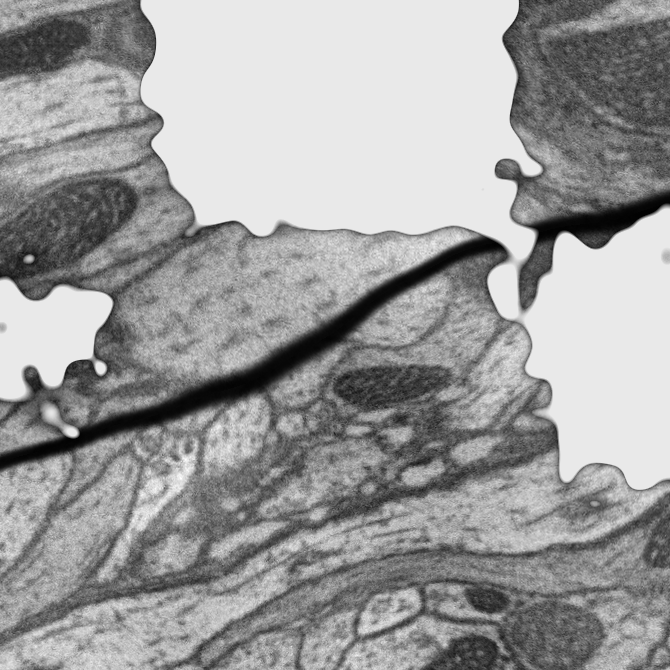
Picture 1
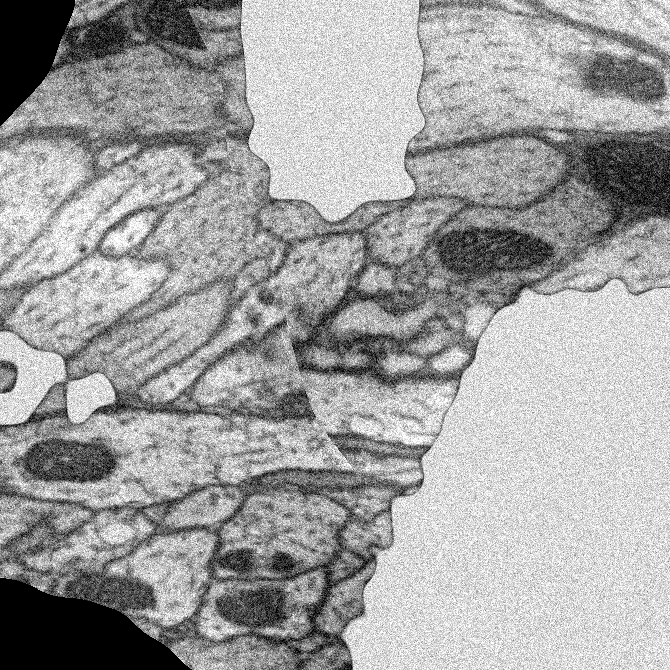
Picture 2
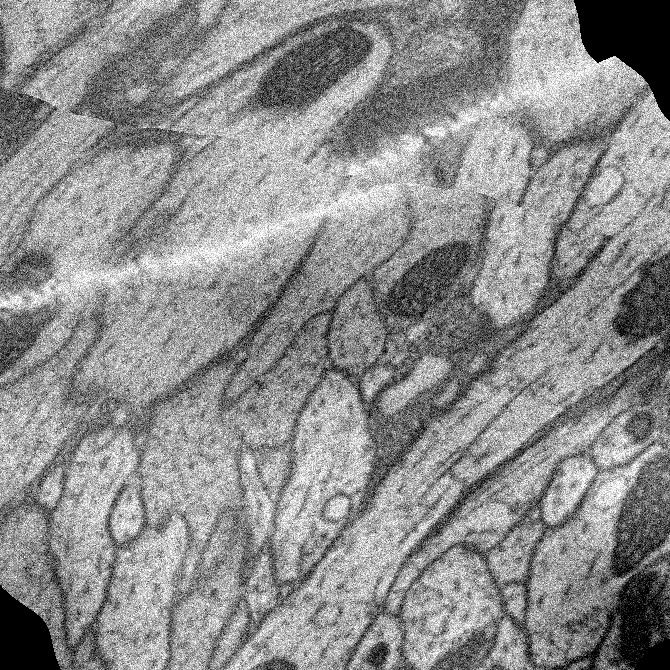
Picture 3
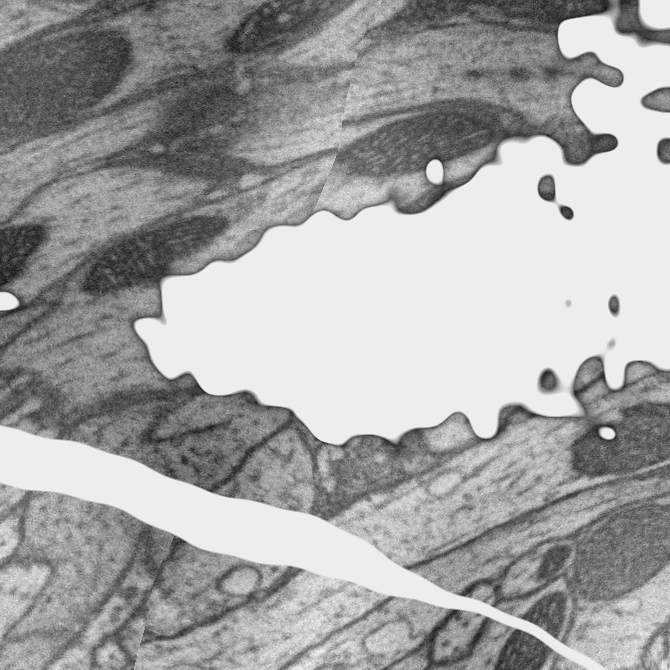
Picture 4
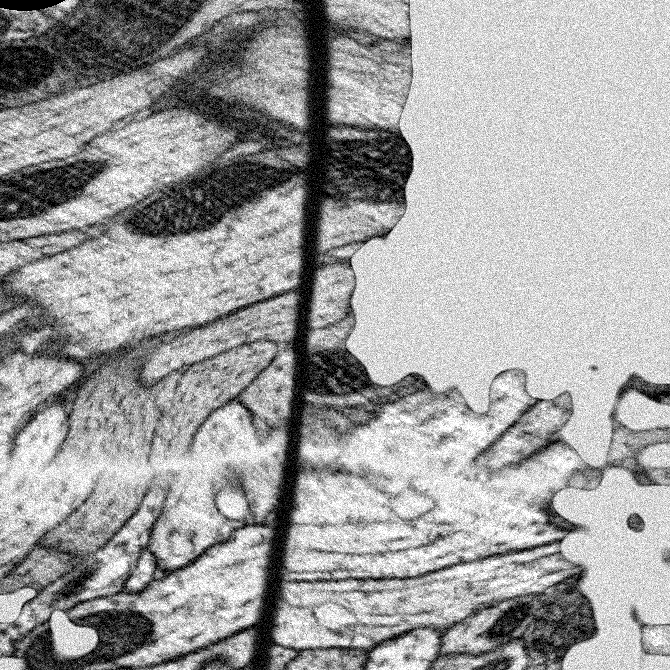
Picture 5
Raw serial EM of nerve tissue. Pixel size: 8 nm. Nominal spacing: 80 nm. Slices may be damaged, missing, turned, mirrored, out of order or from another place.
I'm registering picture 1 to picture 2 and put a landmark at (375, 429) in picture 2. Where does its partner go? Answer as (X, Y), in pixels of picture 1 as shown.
(321, 568)

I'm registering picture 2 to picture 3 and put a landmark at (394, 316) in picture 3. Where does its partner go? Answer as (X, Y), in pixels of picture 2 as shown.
(430, 254)

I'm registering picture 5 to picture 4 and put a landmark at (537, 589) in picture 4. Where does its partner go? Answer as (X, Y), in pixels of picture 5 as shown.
(493, 642)

